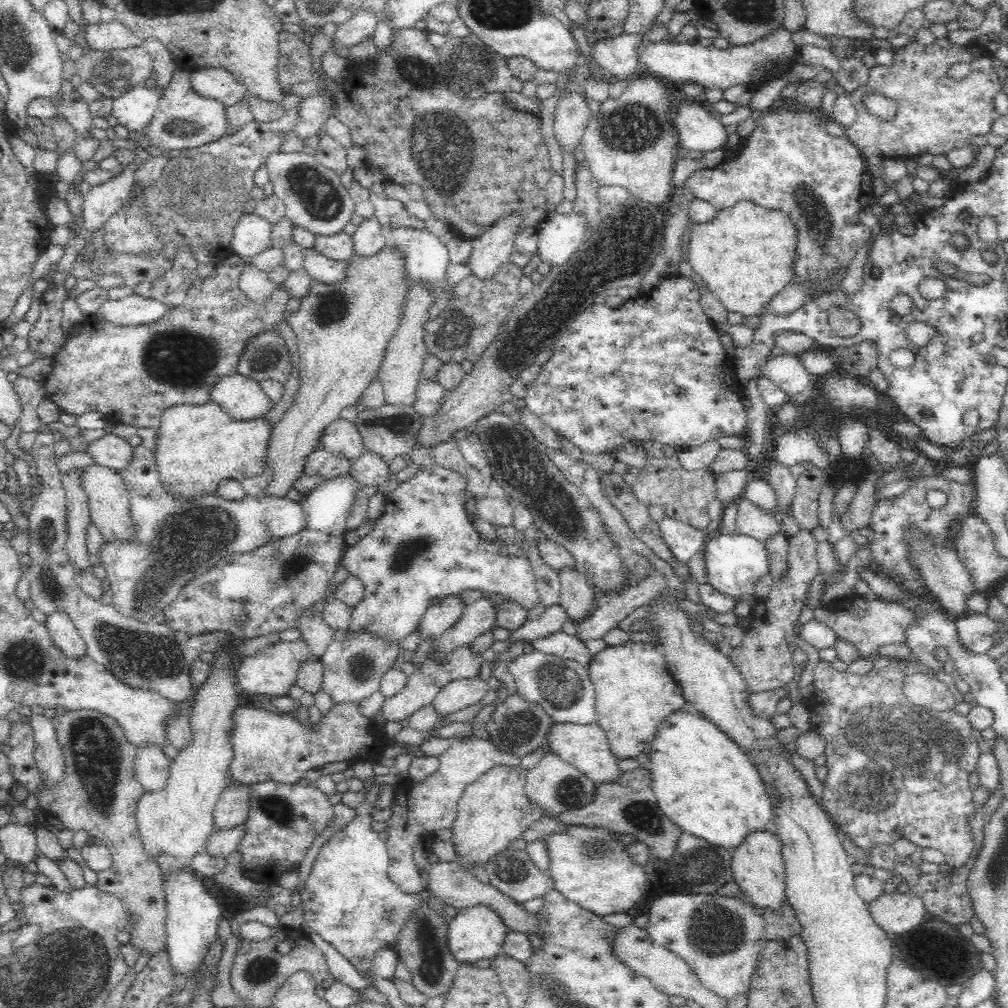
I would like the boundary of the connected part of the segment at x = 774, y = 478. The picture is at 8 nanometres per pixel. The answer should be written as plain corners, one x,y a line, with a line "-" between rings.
778,460
772,462
770,467
762,473
776,493
778,515
786,513
786,509
790,510
789,507
792,505
796,493
796,478
794,478
788,466
784,466

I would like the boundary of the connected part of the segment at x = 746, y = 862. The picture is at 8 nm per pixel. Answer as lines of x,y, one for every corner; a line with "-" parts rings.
773,831
749,832
744,842
735,848
731,858
733,881
738,885
742,898
762,912
783,907
785,898
785,860
779,836

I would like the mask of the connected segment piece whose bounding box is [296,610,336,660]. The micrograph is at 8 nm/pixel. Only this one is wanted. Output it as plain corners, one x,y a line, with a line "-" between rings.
306,610
301,615
300,620
296,622
296,629
302,631
302,639
308,645
308,649
314,658
320,660
328,645
334,640
336,632
326,624
320,613
313,616
310,611

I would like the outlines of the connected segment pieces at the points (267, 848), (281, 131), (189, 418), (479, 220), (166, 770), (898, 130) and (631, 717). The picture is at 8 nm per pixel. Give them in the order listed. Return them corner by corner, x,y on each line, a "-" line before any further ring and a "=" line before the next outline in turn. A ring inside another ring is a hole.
230,772
226,776
226,787
244,785
248,789
248,814
244,820
244,836
236,844
236,850
241,855
240,870
242,875
254,882
267,885
276,884
277,878
288,870
297,870
304,860
314,839
332,824
334,818
334,804
328,801
328,795
314,784
301,786
300,784
282,784
273,780
245,784
238,782
=
295,106
279,119
267,123
250,120
234,133
225,135
215,142
197,148
184,149
180,156
167,162
160,178
143,190
145,211
149,214
155,228
157,228
160,240
165,244
163,251
159,255
152,255
151,257
148,257
148,255
145,257
122,255
122,253
110,255
108,248
103,247
102,250
97,252
93,260
86,261
86,265
89,265
92,270
120,274
123,277
123,286
130,288
135,293
140,281
161,279
173,265
177,250
182,246
192,253
194,259
204,264
216,265
232,255
234,253
231,247
232,230
236,228
236,222
240,220
240,216
244,216
244,203
251,198
252,174
261,165
265,164
269,155
279,152
280,144
282,144
286,134
295,130
296,118
298,118
298,113
296,113
=
212,400
204,404
176,404
167,408
161,416
161,423
155,440
155,457
160,481
168,486
168,493
172,497
179,495
200,497
205,493
216,493
218,485
225,479
235,479
242,482
248,477
260,474
266,467
267,450
272,427
264,416
252,420
236,420
230,418
226,411
=
404,28
394,31
392,37
392,44
387,50
380,50
378,48
378,57
372,57
365,62
355,62
350,60
350,66
343,82
335,82
327,77
324,72
319,77
313,72
313,61
309,52
309,46
303,42
303,38
298,34
291,34
281,30
279,33
279,54
280,64
278,64
278,75
280,75
280,87
286,92
296,95
300,98
308,98
310,96
329,96
332,97
332,115
340,119
348,129
350,129
350,136
353,145
364,148
366,152
366,165
372,169
382,171
382,175
386,181
398,184
418,184
422,187
424,193
424,202
431,214
437,219
444,220
451,228
453,233
457,236
471,239
478,238
484,230
490,228
494,224
496,218
510,214
517,210
523,216
523,225
534,226
536,222
544,220
546,214
546,185
554,176
552,166
550,165
549,153
544,138
540,131
540,117
537,114
518,112
510,108
505,101
504,93
487,93
478,98
464,98
454,95
450,90
449,82
447,80
447,72
438,50
432,46
428,38
426,30
415,30
414,28
=
148,745
138,747
135,758
135,777
140,781
144,792
164,788
170,776
170,760
162,747
=
946,37
936,38
931,46
912,42
907,46
894,49
892,53
894,60
891,66
877,65
870,68
867,84
849,94
856,107
857,117
846,128
844,136
858,148
862,155
866,155
867,158
872,155
881,155
884,158
900,157
902,159
921,153
946,156
948,152
956,148
956,143
959,140
968,141
970,136
974,136
974,134
985,135
990,132
992,122
997,119
992,98
1005,87
1000,84
992,58
980,56
980,46
978,46
978,56
976,56
970,50
970,46
953,44
-
956,62
968,62
972,66
972,74
962,80
950,78
947,74
948,68
-
871,91
896,100
898,103
897,115
891,121
882,121
866,111
866,107
862,105
862,95
=
629,641
607,646
593,656
588,672
595,686
596,721
606,732
611,751
619,760
635,758
640,752
649,751
659,724
673,712
687,707
683,690
668,670
664,655
652,643

